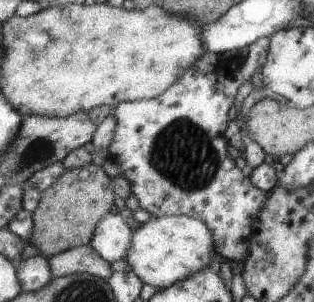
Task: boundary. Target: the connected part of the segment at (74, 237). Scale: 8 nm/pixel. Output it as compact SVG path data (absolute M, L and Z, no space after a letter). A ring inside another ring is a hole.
M94 164L64 169L46 190L39 192L38 204L30 212L33 225L27 243L34 246L38 255L46 260L66 249L89 244L97 222L113 204L111 180L101 166Z

